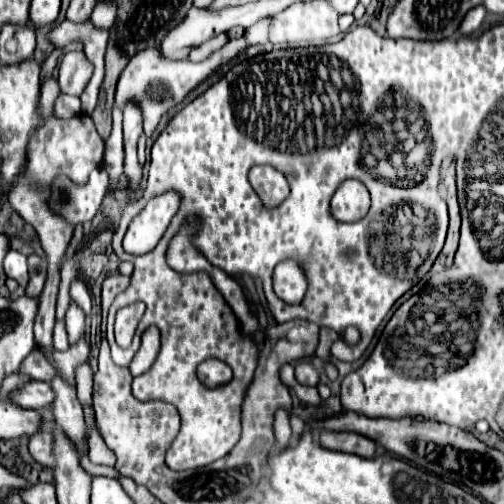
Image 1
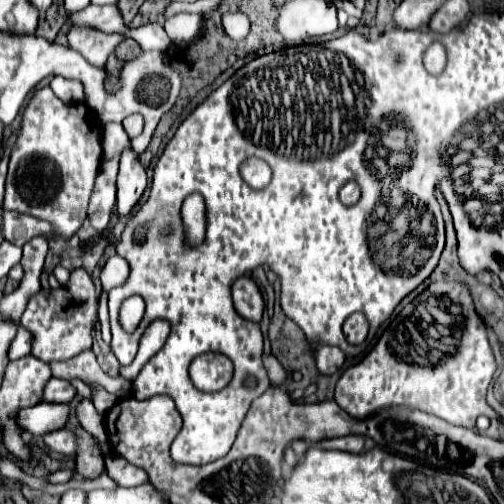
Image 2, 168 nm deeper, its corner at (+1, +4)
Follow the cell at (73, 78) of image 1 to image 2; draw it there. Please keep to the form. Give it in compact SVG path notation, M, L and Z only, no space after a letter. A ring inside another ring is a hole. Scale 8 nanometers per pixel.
M71 28L67 34L69 46L81 52L95 66L103 66L123 38L123 34L105 34L97 32L95 28Z

